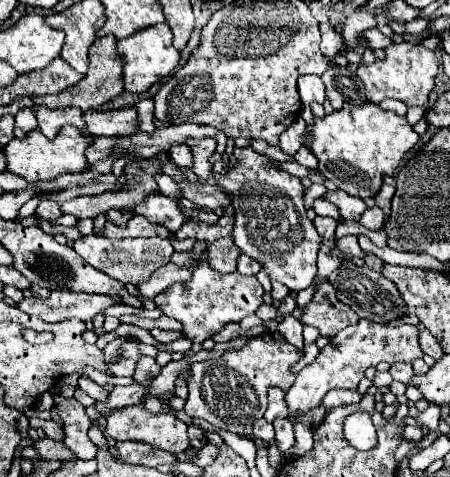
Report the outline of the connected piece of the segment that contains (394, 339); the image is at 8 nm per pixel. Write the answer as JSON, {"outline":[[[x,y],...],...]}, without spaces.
{"outline":[[[360,320],[358,324],[340,330],[326,348],[320,350],[316,360],[308,364],[300,374],[296,374],[296,382],[286,392],[286,402],[290,404],[292,412],[304,412],[312,406],[318,406],[326,392],[334,388],[348,388],[356,390],[358,382],[364,378],[366,368],[378,366],[380,362],[412,362],[416,358],[422,358],[424,352],[418,348],[418,328],[416,326],[402,326],[402,328],[390,328],[384,324],[374,324],[370,320]]]}

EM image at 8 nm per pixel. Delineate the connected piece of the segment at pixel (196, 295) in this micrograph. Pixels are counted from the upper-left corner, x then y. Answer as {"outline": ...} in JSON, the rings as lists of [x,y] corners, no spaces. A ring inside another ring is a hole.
{"outline":[[[174,252],[172,262],[178,266],[192,268],[192,280],[182,282],[182,284],[172,284],[168,290],[158,294],[154,298],[154,302],[166,316],[172,316],[184,324],[184,336],[188,340],[192,340],[194,344],[202,344],[204,340],[222,332],[226,324],[240,322],[244,316],[254,314],[258,310],[258,306],[262,304],[264,288],[256,280],[256,276],[244,276],[240,272],[220,274],[206,264],[204,254],[200,256],[198,266],[192,266],[188,252],[182,252],[182,254]]]}

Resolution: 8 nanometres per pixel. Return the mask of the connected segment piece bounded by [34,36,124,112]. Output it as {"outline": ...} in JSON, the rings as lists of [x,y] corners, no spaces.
{"outline":[[[104,36],[104,38],[96,38],[94,44],[90,46],[90,68],[78,84],[66,88],[60,94],[48,94],[48,96],[38,96],[38,98],[34,96],[34,100],[36,100],[36,104],[44,104],[52,110],[76,106],[82,112],[88,112],[88,110],[100,108],[104,102],[120,96],[122,92],[124,92],[124,88],[122,88],[122,60],[116,54],[116,38]]]}

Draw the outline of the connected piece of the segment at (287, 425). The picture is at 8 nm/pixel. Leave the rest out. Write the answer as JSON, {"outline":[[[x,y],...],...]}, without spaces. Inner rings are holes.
{"outline":[[[288,418],[284,420],[274,420],[274,430],[276,430],[276,446],[286,452],[294,446],[296,438],[294,438],[294,430],[292,430],[292,422]]]}

